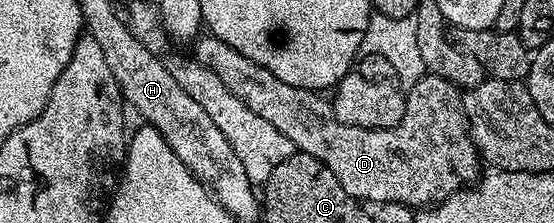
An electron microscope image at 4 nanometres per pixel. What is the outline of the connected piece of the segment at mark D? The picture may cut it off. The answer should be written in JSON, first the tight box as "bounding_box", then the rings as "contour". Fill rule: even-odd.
{"bounding_box":[193,34,483,207],"contour":[[[213,34],[200,36],[193,47],[194,60],[215,72],[227,89],[245,106],[250,107],[251,111],[255,111],[259,119],[267,119],[267,122],[281,131],[291,141],[294,150],[319,159],[319,163],[323,163],[331,171],[331,175],[339,179],[343,191],[347,191],[347,195],[362,203],[397,201],[400,205],[410,207],[432,207],[446,197],[454,196],[462,187],[472,186],[478,180],[477,168],[482,168],[483,162],[477,155],[477,148],[465,122],[465,112],[461,106],[462,90],[447,83],[447,79],[439,75],[426,72],[414,85],[408,86],[405,93],[405,114],[393,129],[361,129],[358,125],[348,125],[339,120],[332,104],[326,98],[324,101],[320,92],[291,87],[291,83],[275,79],[275,75],[271,75],[267,67],[252,63],[251,59]]]}

